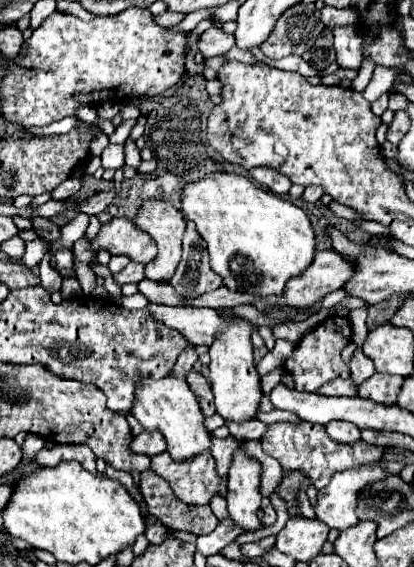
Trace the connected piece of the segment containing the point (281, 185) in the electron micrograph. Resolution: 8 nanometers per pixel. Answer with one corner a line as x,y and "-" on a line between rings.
257,167
257,169
251,169
249,173
251,173
251,177
253,177
261,187
265,187
265,189
277,193
277,195
289,193
289,189
291,189
291,185
293,185
283,173
275,171
275,169

